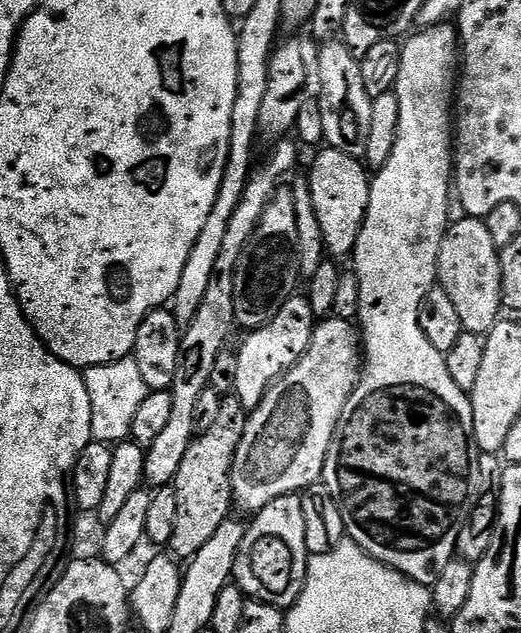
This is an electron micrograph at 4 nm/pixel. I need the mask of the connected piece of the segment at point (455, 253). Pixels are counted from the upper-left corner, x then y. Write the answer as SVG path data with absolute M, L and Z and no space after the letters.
M466 217L458 223L450 223L439 245L437 283L455 304L462 331L484 337L502 318L501 252L495 241L491 241L491 232L484 219Z

